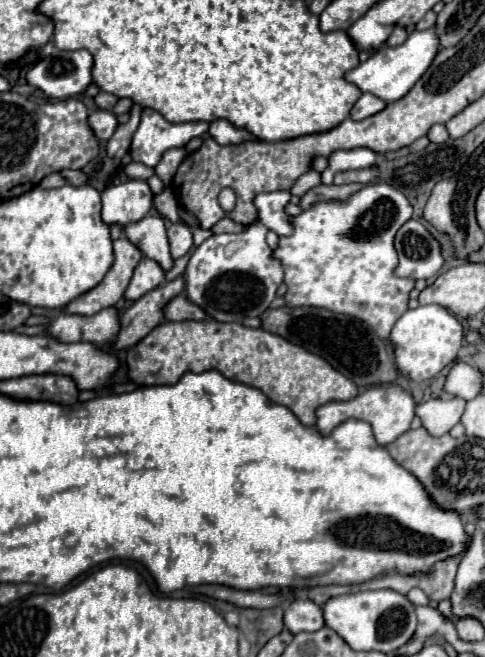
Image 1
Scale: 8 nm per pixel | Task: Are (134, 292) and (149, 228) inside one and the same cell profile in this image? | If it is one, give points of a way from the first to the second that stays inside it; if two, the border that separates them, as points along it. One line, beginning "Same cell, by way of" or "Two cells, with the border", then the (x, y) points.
Two cells, with the border (143, 255), (147, 256), (148, 258), (151, 258), (152, 260), (155, 260), (162, 267), (162, 270), (164, 270), (165, 273)

